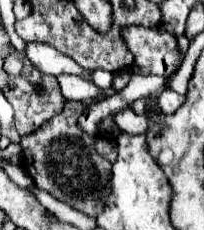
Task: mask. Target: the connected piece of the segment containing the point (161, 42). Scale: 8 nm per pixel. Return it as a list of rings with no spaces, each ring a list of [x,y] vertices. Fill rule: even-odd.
[[[137,27],[125,29],[125,43],[133,53],[133,73],[137,75],[173,75],[183,63],[185,53],[177,49],[175,35],[163,27]]]

